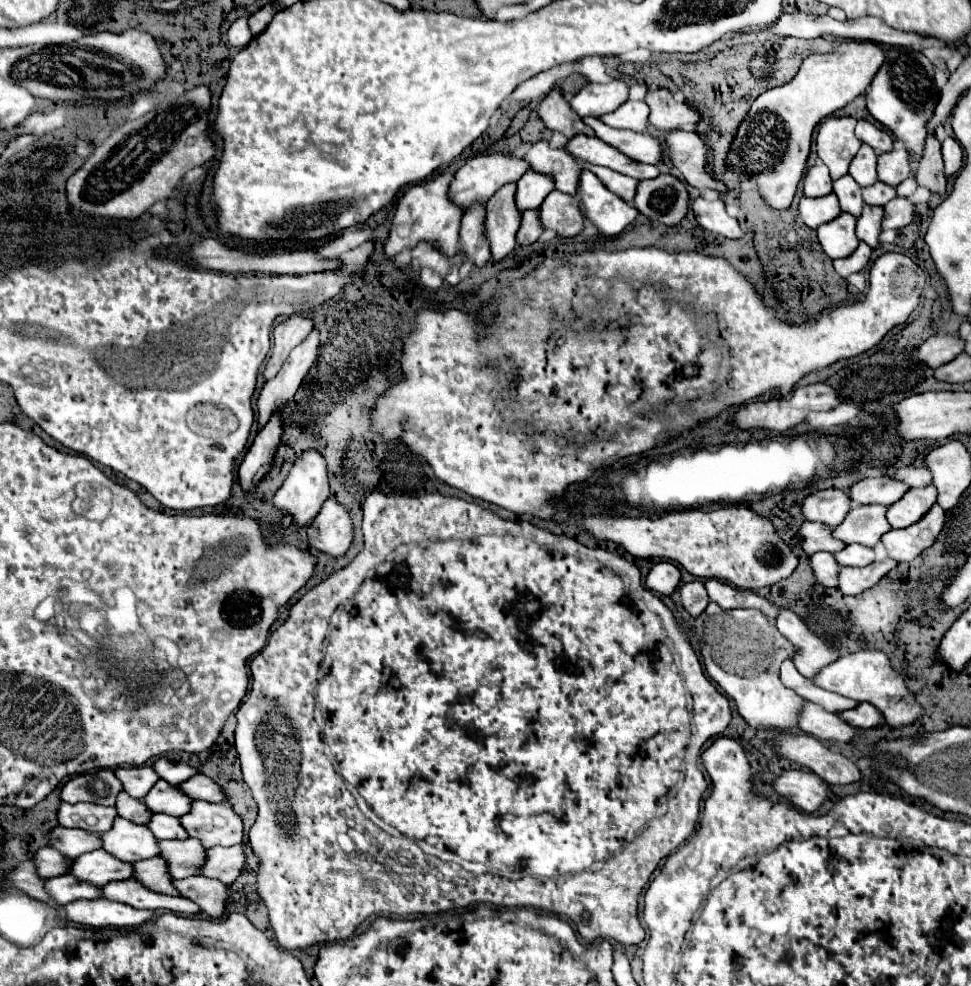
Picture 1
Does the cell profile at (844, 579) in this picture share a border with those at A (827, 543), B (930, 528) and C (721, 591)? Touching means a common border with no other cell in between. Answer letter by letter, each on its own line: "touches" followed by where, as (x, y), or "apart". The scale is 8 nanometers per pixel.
A: apart
B: touches (893, 559)
C: apart

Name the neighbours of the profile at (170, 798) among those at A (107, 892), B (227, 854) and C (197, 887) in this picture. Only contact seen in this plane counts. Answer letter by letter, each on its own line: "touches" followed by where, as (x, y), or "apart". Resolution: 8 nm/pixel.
A: apart
B: apart
C: apart

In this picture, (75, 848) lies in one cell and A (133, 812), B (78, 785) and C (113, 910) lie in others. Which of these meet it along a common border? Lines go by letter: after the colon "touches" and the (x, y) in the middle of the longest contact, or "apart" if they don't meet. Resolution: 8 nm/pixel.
A: apart
B: apart
C: apart

